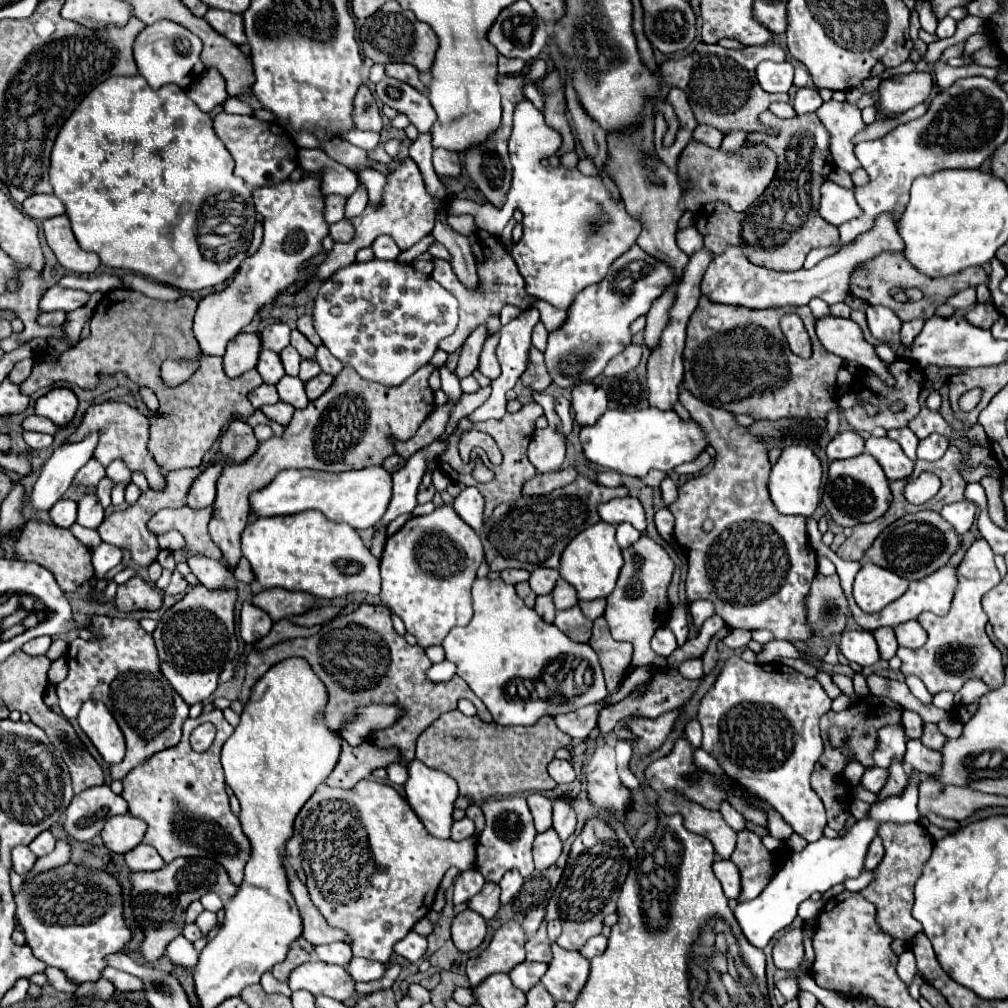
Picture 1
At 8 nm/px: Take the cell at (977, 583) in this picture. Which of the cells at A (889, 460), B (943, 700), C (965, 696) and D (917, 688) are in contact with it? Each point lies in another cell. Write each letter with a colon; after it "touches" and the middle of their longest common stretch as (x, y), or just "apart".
A: apart
B: touches (944, 690)
C: touches (975, 678)
D: touches (921, 682)

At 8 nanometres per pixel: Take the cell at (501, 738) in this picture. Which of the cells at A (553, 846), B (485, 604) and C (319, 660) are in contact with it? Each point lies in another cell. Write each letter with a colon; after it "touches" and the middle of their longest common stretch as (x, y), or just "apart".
A: apart
B: touches (521, 725)
C: touches (428, 726)

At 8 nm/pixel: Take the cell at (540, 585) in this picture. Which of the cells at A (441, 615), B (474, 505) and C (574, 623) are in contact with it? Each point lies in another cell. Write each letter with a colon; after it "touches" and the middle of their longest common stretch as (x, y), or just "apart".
A: apart
B: apart
C: apart

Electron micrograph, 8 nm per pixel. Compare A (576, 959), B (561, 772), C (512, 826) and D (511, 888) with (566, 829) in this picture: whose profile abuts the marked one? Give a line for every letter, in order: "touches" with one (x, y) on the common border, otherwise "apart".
A: apart
B: apart
C: apart
D: apart

